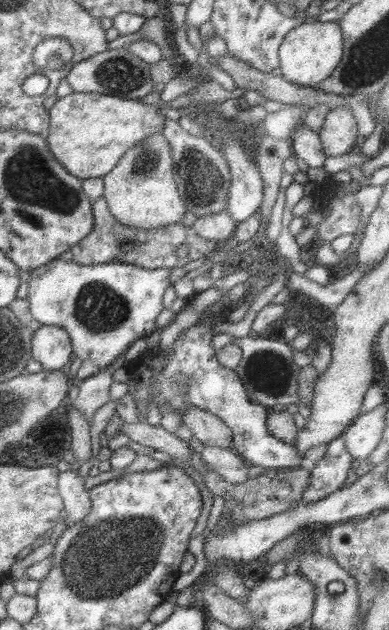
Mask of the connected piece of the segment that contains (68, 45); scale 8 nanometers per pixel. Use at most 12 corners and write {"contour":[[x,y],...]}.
{"contour":[[50,38],[34,59],[46,71],[62,71],[75,55],[68,38]]}

